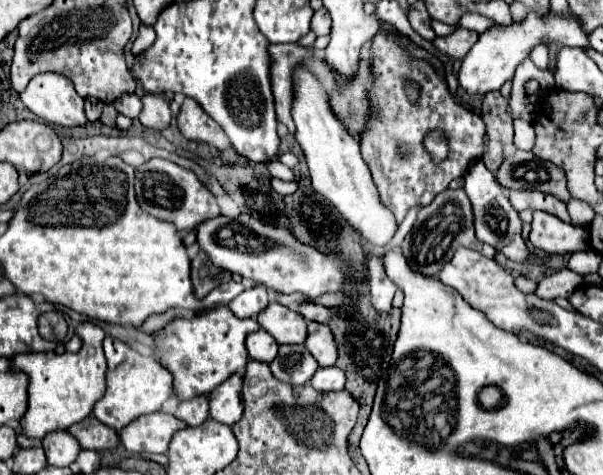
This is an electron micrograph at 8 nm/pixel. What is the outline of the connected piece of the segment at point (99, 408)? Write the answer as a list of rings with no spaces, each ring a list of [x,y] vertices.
[[[107,337],[103,340],[103,350],[107,357],[107,373],[105,373],[105,395],[95,403],[93,417],[97,417],[101,423],[123,429],[129,421],[137,419],[139,415],[155,413],[163,407],[163,403],[175,395],[173,387],[173,375],[167,371],[167,367],[161,367],[161,361],[157,357],[145,357],[131,349],[127,343]]]

